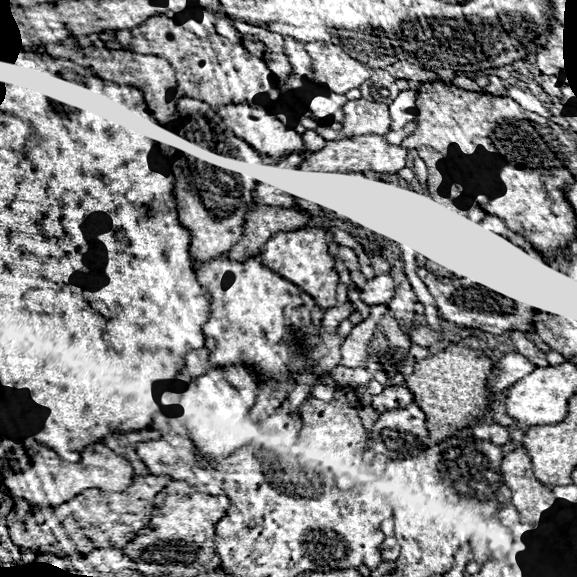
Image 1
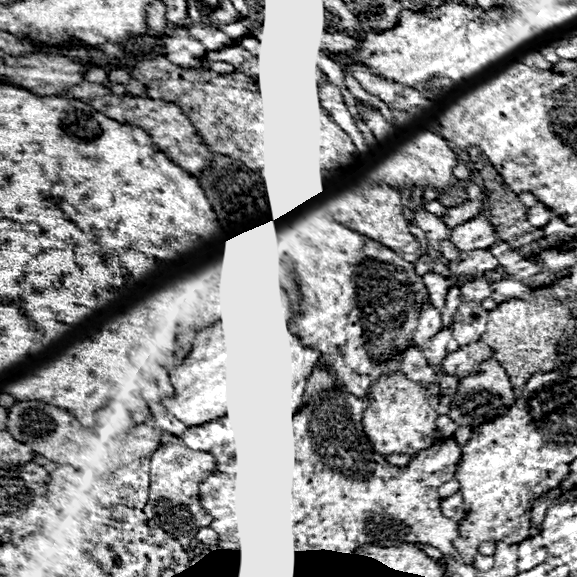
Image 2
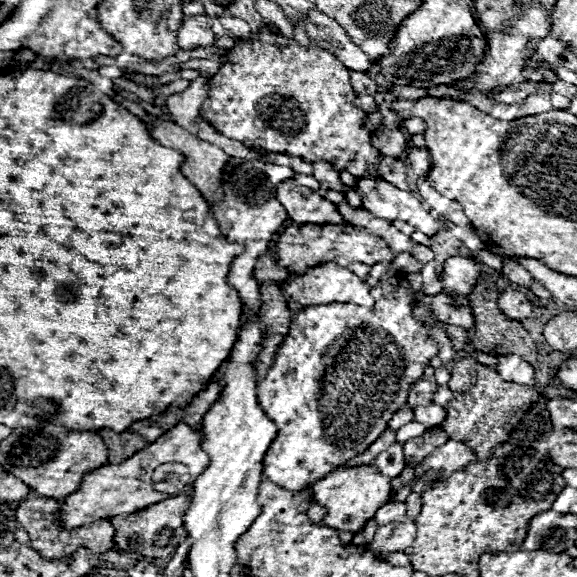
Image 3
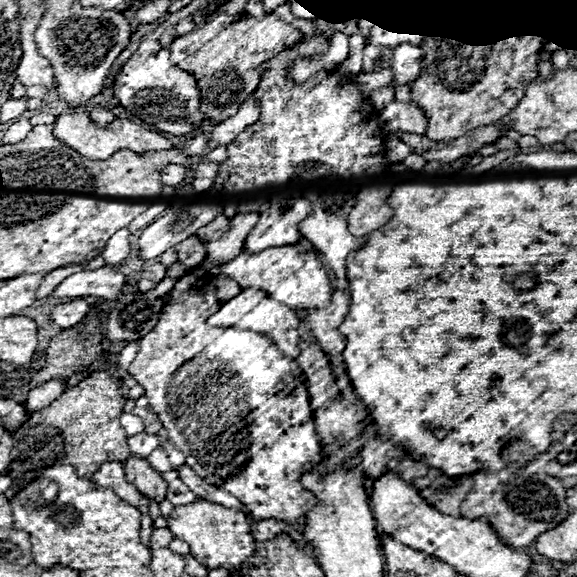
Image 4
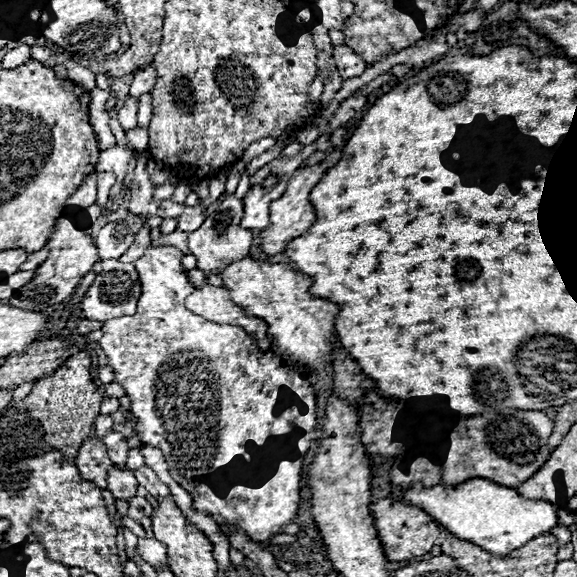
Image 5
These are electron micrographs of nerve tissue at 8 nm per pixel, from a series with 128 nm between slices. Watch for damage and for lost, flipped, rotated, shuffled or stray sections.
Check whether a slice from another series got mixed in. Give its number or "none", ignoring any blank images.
none

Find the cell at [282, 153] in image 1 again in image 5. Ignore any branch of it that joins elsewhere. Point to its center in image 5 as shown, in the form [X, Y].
[220, 241]

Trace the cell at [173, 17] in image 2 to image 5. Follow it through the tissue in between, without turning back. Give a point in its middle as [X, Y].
[348, 64]

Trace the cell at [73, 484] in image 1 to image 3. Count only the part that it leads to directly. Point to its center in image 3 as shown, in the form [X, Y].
[53, 462]

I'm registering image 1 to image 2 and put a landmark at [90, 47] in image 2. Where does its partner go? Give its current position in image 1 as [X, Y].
[97, 2]

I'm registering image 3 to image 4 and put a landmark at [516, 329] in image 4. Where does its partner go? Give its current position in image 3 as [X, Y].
[66, 285]

